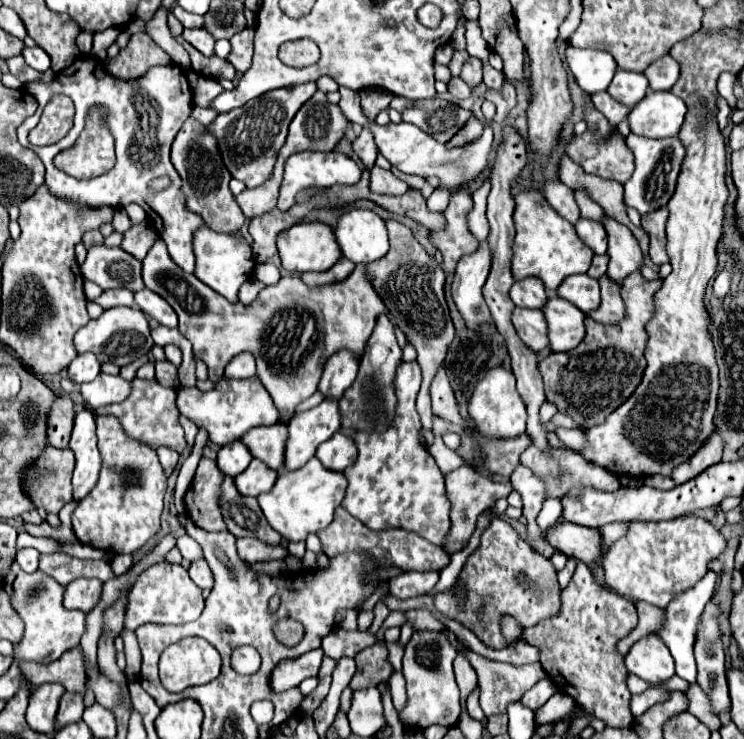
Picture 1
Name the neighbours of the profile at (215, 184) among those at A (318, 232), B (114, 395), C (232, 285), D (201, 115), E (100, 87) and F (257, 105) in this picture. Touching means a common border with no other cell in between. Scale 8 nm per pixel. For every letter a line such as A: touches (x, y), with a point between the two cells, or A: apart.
A: apart
B: apart
C: touches (216, 231)
D: touches (196, 121)
E: touches (180, 177)
F: touches (219, 151)

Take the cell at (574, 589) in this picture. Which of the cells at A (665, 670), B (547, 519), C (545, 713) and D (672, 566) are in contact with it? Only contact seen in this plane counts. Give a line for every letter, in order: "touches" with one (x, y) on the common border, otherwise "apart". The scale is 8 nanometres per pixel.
A: touches (624, 664)
B: apart
C: touches (568, 695)
D: touches (617, 593)

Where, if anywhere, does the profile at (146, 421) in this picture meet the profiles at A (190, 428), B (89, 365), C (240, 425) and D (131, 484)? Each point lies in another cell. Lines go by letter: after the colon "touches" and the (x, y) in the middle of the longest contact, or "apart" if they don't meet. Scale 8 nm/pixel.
A: touches (183, 429)
B: apart
C: touches (176, 404)
D: touches (126, 432)

